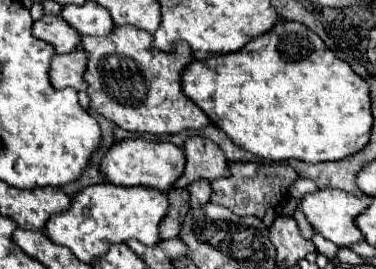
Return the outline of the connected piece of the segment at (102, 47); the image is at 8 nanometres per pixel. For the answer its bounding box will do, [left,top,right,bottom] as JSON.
[81,26,209,134]

